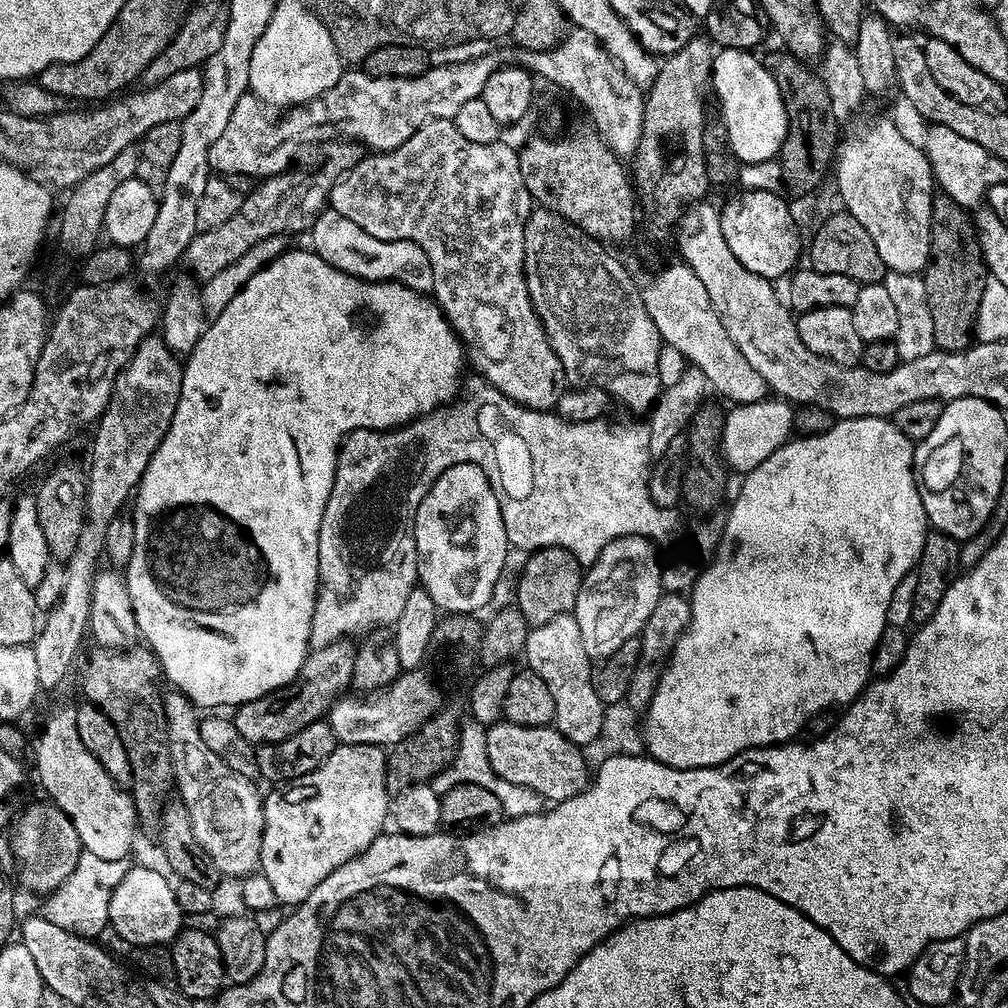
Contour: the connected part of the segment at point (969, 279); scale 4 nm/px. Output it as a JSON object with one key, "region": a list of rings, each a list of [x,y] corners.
{"region":[[[943,194],[932,198],[932,259],[922,275],[926,282],[926,298],[930,302],[930,318],[934,318],[937,349],[960,352],[969,347],[974,340],[978,306],[982,306],[982,290],[990,273],[984,265],[973,213]]]}

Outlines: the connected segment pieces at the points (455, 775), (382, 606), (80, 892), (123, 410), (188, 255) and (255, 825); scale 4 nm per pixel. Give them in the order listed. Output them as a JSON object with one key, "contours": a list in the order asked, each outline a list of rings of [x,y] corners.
{"contours":[[[[468,718],[461,723],[459,742],[456,754],[448,767],[432,777],[432,789],[435,793],[444,795],[458,785],[482,786],[482,790],[490,790],[498,802],[502,802],[505,817],[529,816],[538,814],[542,810],[542,797],[526,786],[514,786],[514,782],[506,782],[498,774],[494,774],[494,766],[490,766],[490,758],[486,754],[486,728],[474,719]]],[[[475,378],[468,384],[469,392],[465,394],[464,397],[461,395],[459,398],[453,399],[450,406],[441,406],[434,409],[432,412],[428,412],[425,416],[419,417],[415,420],[411,420],[406,425],[403,425],[398,428],[390,428],[386,432],[375,432],[374,430],[366,430],[365,428],[359,428],[356,432],[349,432],[344,438],[343,444],[340,446],[339,452],[336,454],[336,473],[334,474],[334,486],[330,490],[330,498],[326,502],[326,510],[322,514],[322,526],[320,527],[320,533],[318,534],[318,578],[320,579],[320,586],[316,589],[316,605],[314,606],[314,618],[310,622],[310,645],[313,649],[325,648],[331,644],[339,644],[345,638],[352,638],[348,636],[356,636],[359,632],[364,632],[363,634],[368,634],[373,631],[372,624],[388,624],[388,626],[395,625],[398,614],[402,614],[403,608],[406,606],[406,597],[410,595],[410,590],[417,587],[418,577],[416,574],[416,543],[414,542],[414,518],[418,514],[418,506],[422,506],[422,498],[426,498],[426,494],[430,490],[430,486],[437,480],[437,478],[443,474],[446,470],[450,470],[450,466],[455,464],[476,464],[480,467],[485,474],[488,475],[488,481],[490,486],[494,490],[494,494],[498,498],[500,503],[500,509],[502,510],[502,518],[504,519],[504,525],[506,526],[506,538],[508,539],[509,545],[513,549],[521,548],[524,551],[524,554],[531,554],[538,551],[539,548],[565,548],[567,552],[572,552],[574,558],[582,566],[587,566],[593,564],[598,558],[598,554],[604,547],[606,547],[610,542],[614,542],[618,538],[623,536],[643,536],[645,541],[655,542],[657,545],[664,544],[668,539],[672,540],[676,536],[676,531],[680,528],[680,516],[677,513],[678,511],[671,511],[670,514],[659,514],[657,508],[643,509],[643,503],[640,501],[639,490],[646,488],[650,485],[650,479],[648,479],[646,472],[646,466],[648,460],[650,461],[650,453],[647,447],[644,447],[643,441],[640,439],[632,440],[631,430],[624,426],[620,428],[616,424],[606,424],[605,419],[591,420],[590,422],[582,422],[581,424],[572,424],[569,420],[564,420],[562,417],[557,416],[555,411],[552,410],[541,410],[539,408],[523,408],[520,404],[516,404],[510,398],[506,398],[502,393],[499,392],[494,385],[489,384],[487,380],[483,378]]],[[[81,851],[74,874],[70,874],[64,885],[45,899],[48,901],[42,908],[42,915],[50,922],[54,922],[54,926],[62,926],[62,930],[67,932],[89,938],[99,937],[99,932],[109,927],[108,911],[112,895],[128,869],[129,865],[124,860],[107,860]]],[[[153,334],[136,347],[130,362],[114,382],[110,402],[94,428],[96,437],[92,440],[92,468],[87,469],[86,523],[78,538],[78,550],[74,550],[66,562],[66,586],[61,600],[43,617],[42,627],[30,645],[38,665],[41,689],[56,688],[67,678],[84,636],[86,640],[92,579],[98,571],[96,559],[100,555],[103,557],[106,552],[106,526],[110,526],[113,518],[121,515],[123,508],[120,507],[127,500],[129,503],[154,450],[158,450],[174,418],[183,377],[184,369],[176,353],[169,350],[163,338]]],[[[340,142],[328,156],[328,161],[311,176],[304,172],[299,176],[296,170],[280,173],[261,179],[251,193],[241,199],[238,214],[222,226],[209,232],[197,232],[190,246],[185,250],[183,259],[188,260],[188,268],[197,281],[214,278],[218,270],[226,270],[230,262],[235,262],[250,250],[250,246],[262,242],[262,238],[282,236],[291,237],[291,232],[307,233],[316,217],[326,208],[326,190],[331,189],[337,180],[362,159],[361,145],[355,142]]],[[[175,690],[163,693],[164,719],[168,721],[168,749],[172,759],[172,775],[178,799],[190,810],[190,826],[198,846],[218,866],[221,877],[245,878],[260,867],[264,801],[256,793],[253,781],[238,774],[202,742],[201,713],[187,696]]]]}

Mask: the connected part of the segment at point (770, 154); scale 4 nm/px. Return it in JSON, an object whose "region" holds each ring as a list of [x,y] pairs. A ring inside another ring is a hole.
{"region":[[[720,48],[712,61],[711,91],[720,103],[719,119],[724,125],[730,150],[741,165],[776,160],[788,133],[786,106],[778,82],[766,70],[759,55],[742,48]]]}

